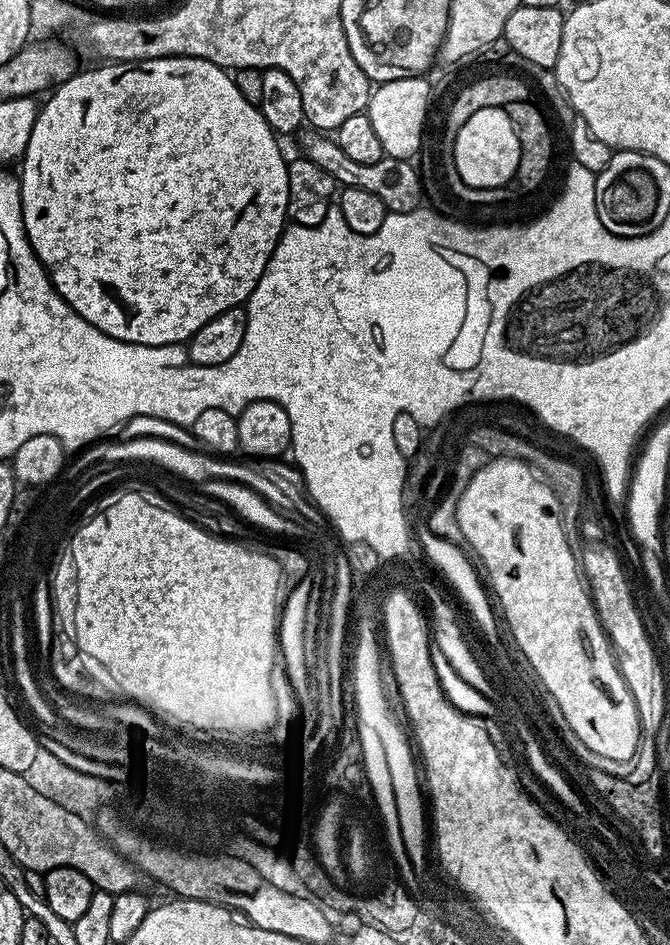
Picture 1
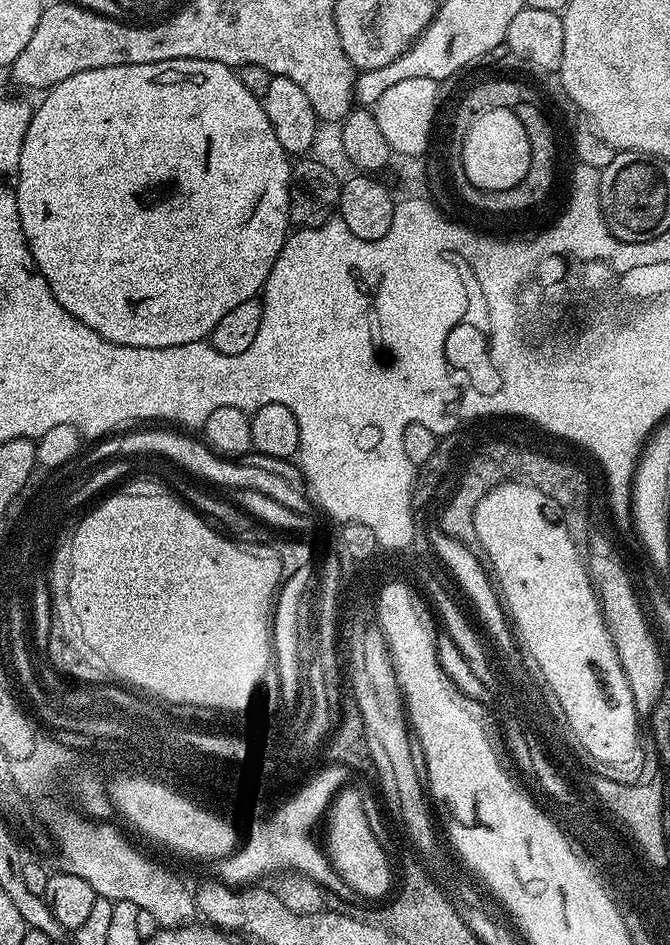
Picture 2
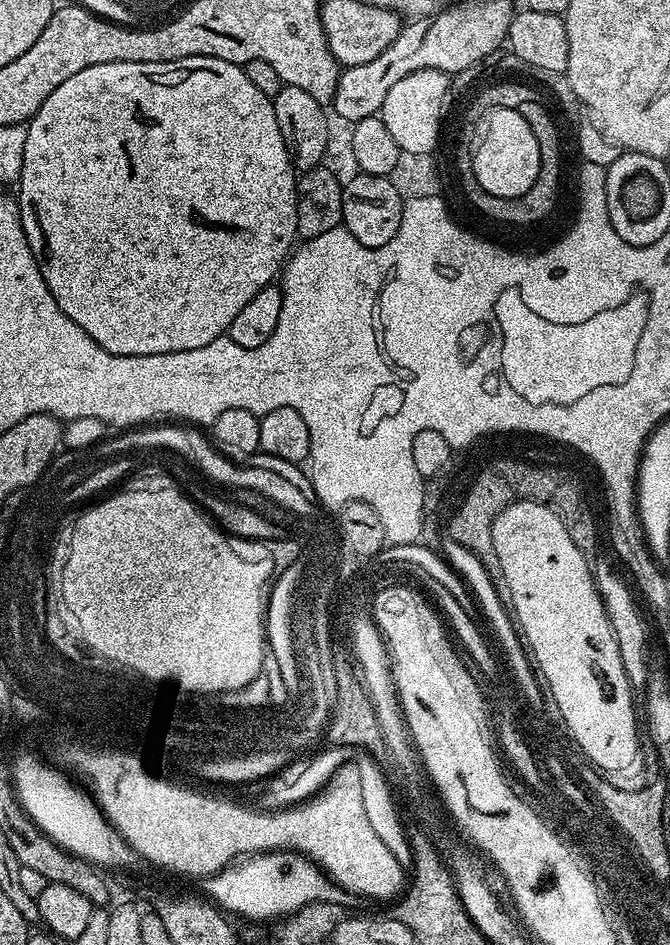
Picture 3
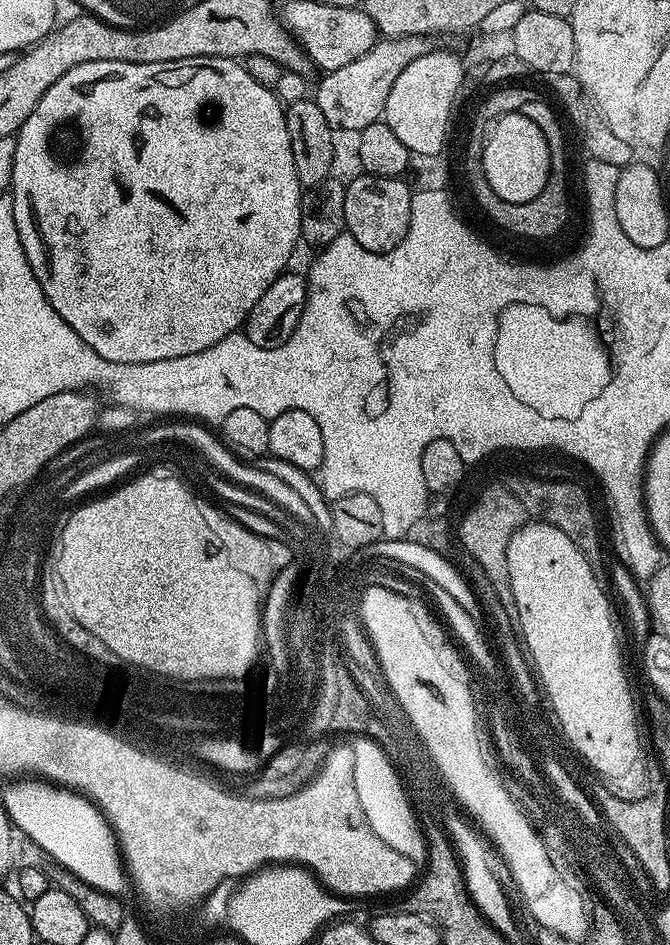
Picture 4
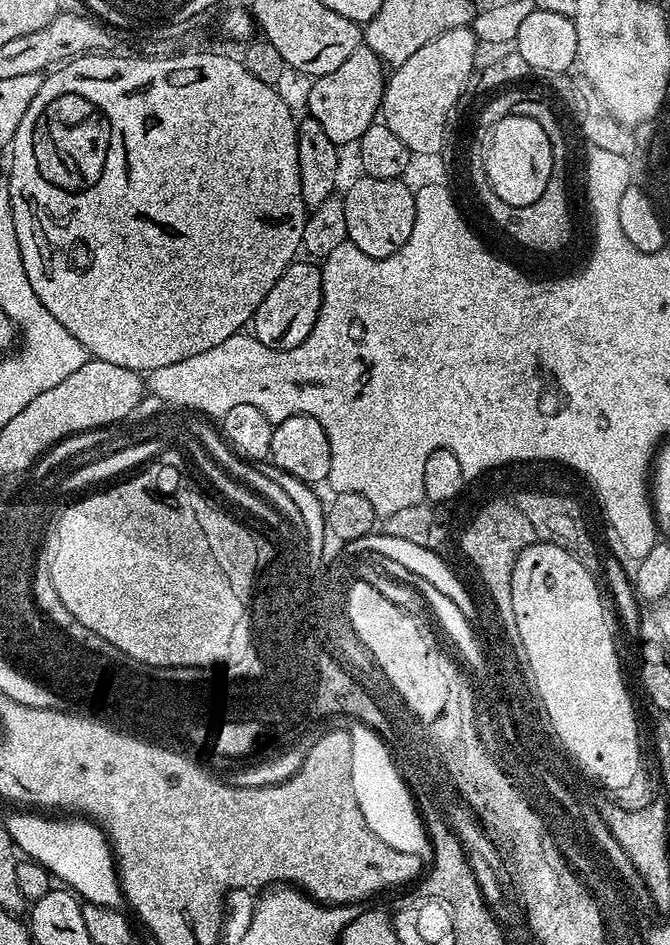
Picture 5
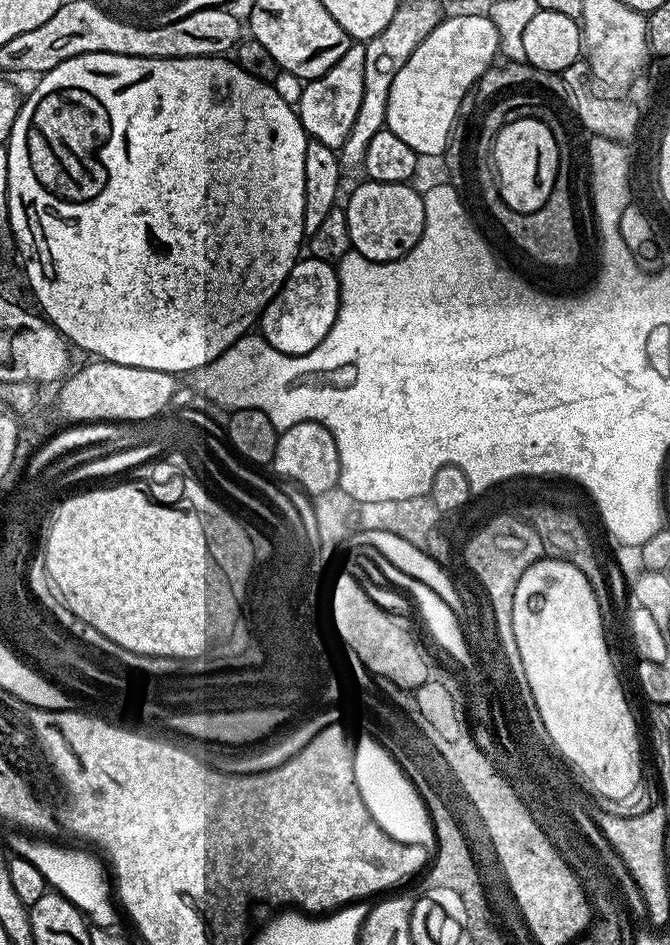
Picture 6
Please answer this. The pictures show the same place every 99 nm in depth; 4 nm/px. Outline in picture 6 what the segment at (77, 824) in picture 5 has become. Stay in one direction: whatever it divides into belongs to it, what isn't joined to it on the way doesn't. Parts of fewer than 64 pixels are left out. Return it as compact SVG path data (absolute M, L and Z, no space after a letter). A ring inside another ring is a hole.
M22 832L13 833L8 838L8 846L11 849L9 851L13 855L33 863L49 887L66 897L72 905L83 912L91 925L109 929L116 926L118 908L114 901L109 873L101 857L91 856L94 854L84 848L77 848L78 850L72 849L75 848L72 846L60 848L46 840L33 842L35 839L31 835Z

